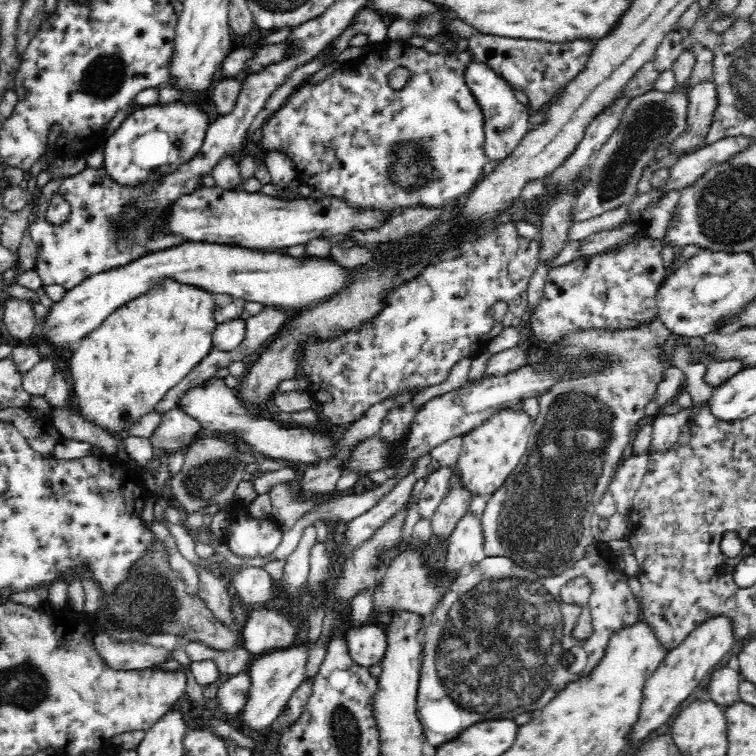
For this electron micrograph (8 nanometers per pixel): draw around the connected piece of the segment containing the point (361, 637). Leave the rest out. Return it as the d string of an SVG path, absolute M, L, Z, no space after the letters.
M377 625L353 626L348 630L349 654L357 665L371 667L384 658L387 634Z

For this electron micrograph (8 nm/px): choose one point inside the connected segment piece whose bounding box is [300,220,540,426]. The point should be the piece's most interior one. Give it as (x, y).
(443, 315)

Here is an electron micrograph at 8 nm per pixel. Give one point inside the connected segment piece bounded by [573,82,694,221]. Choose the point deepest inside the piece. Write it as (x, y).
(657, 117)

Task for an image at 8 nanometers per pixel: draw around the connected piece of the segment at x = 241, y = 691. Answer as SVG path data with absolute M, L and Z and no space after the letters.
M247 672L232 675L229 680L219 684L215 695L218 702L218 714L230 719L236 716L243 702L246 701L248 688L250 688L250 679Z

